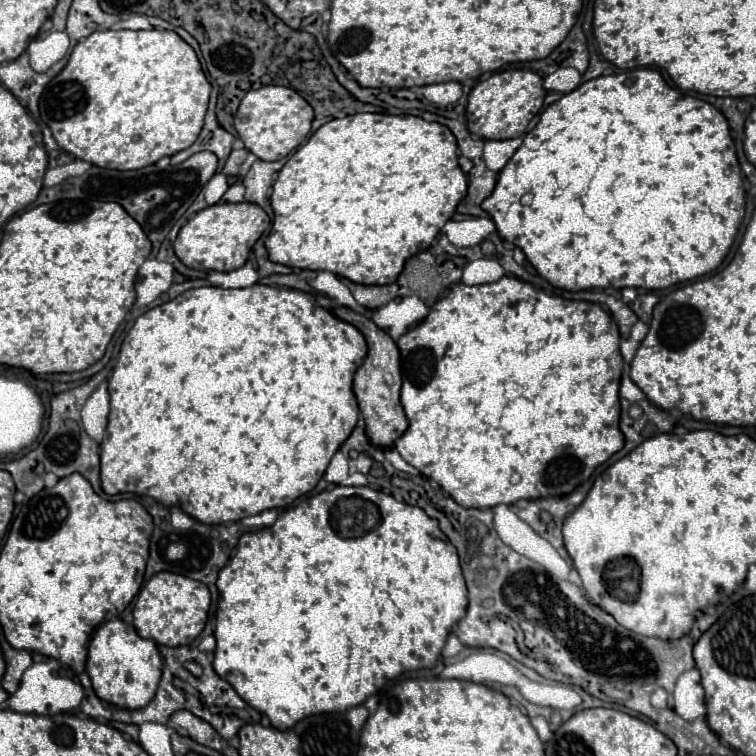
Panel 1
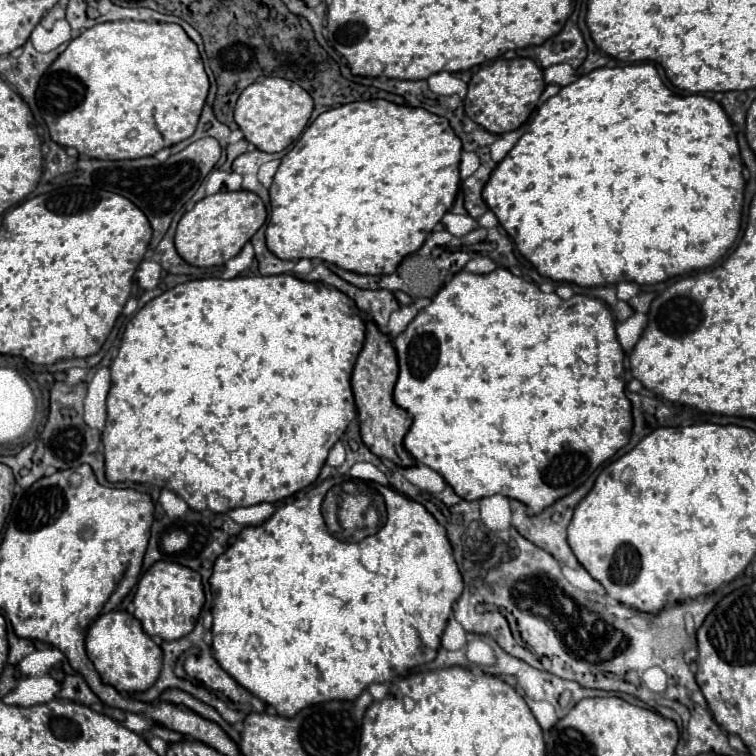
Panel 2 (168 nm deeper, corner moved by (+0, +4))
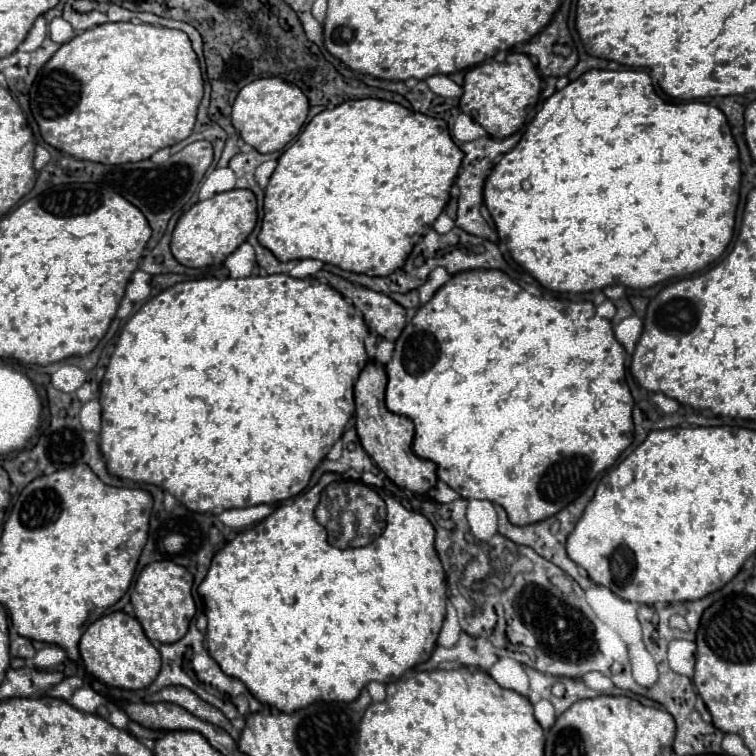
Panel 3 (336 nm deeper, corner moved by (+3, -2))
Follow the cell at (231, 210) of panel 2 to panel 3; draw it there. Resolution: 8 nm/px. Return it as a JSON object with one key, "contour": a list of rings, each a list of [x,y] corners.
{"contour":[[[232,189],[226,193],[218,193],[212,199],[198,201],[176,223],[170,241],[172,255],[186,267],[222,265],[224,259],[248,239],[257,221],[257,201],[252,191]]]}

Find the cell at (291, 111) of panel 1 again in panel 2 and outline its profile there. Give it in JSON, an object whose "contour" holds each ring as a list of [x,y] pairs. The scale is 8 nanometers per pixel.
{"contour":[[[265,77],[263,81],[251,83],[237,99],[235,123],[243,131],[245,139],[259,151],[277,153],[287,149],[307,127],[313,111],[311,95],[297,83],[281,77]]]}

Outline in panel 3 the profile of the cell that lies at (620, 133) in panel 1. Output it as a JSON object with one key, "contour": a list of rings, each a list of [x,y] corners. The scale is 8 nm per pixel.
{"contour":[[[590,69],[576,81],[568,83],[562,91],[556,91],[546,99],[544,107],[528,123],[522,139],[514,149],[510,149],[500,163],[492,169],[484,185],[484,205],[488,207],[500,241],[508,247],[512,259],[530,271],[538,283],[550,291],[560,293],[586,293],[604,289],[608,285],[622,285],[632,289],[648,289],[662,281],[684,277],[706,269],[714,263],[728,247],[734,235],[734,215],[740,195],[740,157],[738,147],[732,139],[730,125],[718,107],[700,101],[680,101],[668,103],[652,87],[652,79],[642,69]]]}

